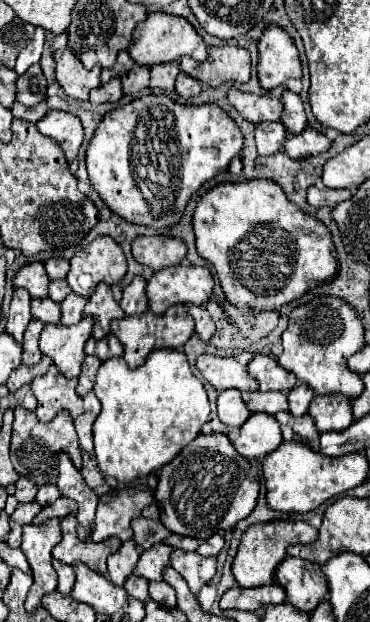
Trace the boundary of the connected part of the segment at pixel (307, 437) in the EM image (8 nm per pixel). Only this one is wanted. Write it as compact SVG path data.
M276 413L276 421L282 427L284 441L298 441L310 445L310 449L318 451L318 433L312 425L312 417L292 417L290 413Z

